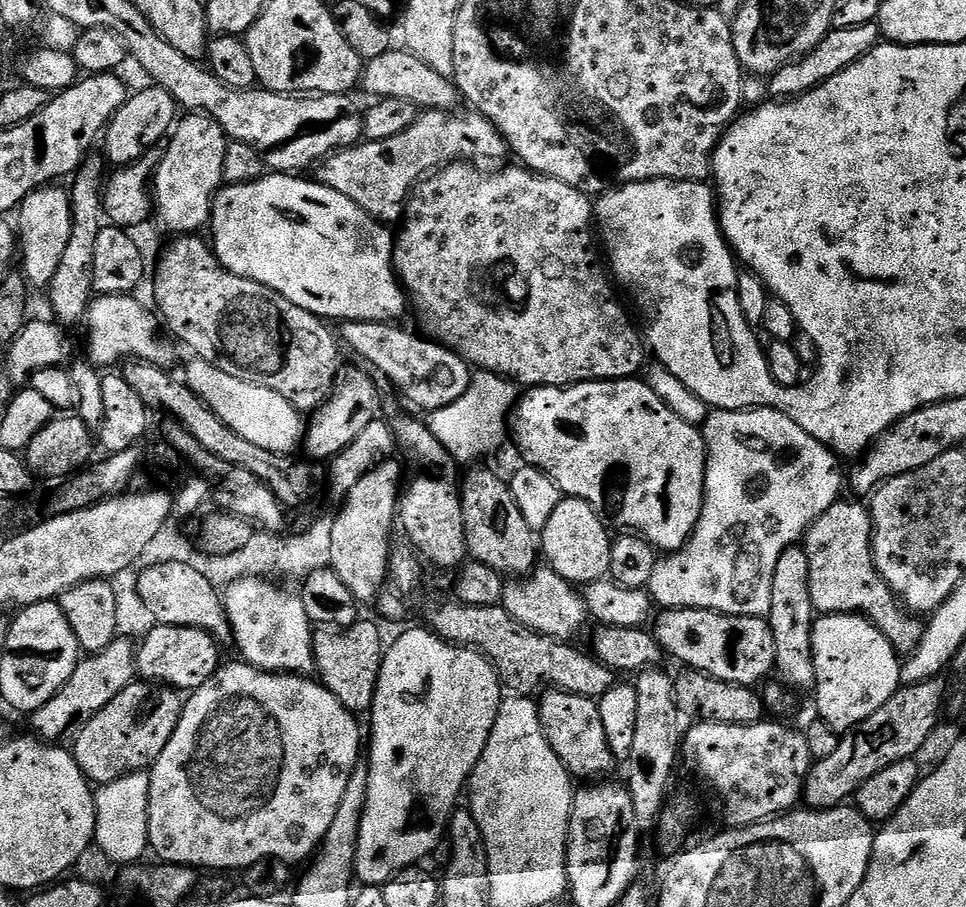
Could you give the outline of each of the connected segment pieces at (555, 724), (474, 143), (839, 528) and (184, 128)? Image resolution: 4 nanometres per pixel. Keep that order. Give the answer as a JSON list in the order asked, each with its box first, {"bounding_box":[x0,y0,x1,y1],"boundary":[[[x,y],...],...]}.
[{"bounding_box":[538,690,618,782],"boundary":[[[548,690],[539,697],[538,707],[540,725],[548,739],[548,745],[552,747],[554,754],[558,754],[564,769],[577,781],[592,782],[597,778],[607,777],[604,775],[612,767],[617,767],[618,761],[610,750],[610,742],[606,742],[606,729],[602,727],[602,714],[595,699]]]},{"bounding_box":[314,110,509,226],"boundary":[[[448,110],[421,111],[416,121],[406,126],[406,130],[394,134],[394,138],[368,140],[351,148],[344,148],[341,152],[333,152],[325,160],[320,161],[315,169],[317,172],[314,172],[314,179],[316,183],[325,184],[330,190],[338,190],[338,194],[346,194],[346,198],[350,198],[354,206],[358,206],[373,220],[388,226],[392,226],[392,223],[395,225],[404,215],[404,206],[408,203],[408,197],[412,195],[413,188],[425,176],[443,168],[445,164],[500,160],[503,156],[509,155],[508,143],[504,141],[498,129],[479,112],[467,111],[457,111],[455,114]]]},{"bounding_box":[802,502,925,654],"boundary":[[[837,502],[834,506],[830,506],[830,510],[826,510],[826,514],[822,514],[812,523],[802,540],[802,547],[810,566],[810,598],[812,599],[812,607],[820,614],[859,614],[863,616],[864,619],[869,620],[869,622],[892,643],[892,648],[897,654],[910,654],[920,645],[920,639],[923,637],[925,625],[923,623],[919,624],[919,622],[916,621],[919,619],[917,619],[915,615],[905,611],[900,601],[896,599],[895,594],[890,591],[886,586],[886,582],[876,572],[876,567],[872,561],[872,518],[869,509],[865,507],[865,505],[863,508],[860,504],[844,503],[845,502]]]},{"bounding_box":[152,114,229,236],"boundary":[[[188,114],[173,127],[167,141],[168,149],[160,164],[158,160],[155,165],[152,178],[154,220],[160,223],[162,231],[172,232],[176,236],[196,234],[203,224],[205,227],[211,221],[212,197],[224,184],[222,161],[226,159],[229,142],[222,126],[218,126],[216,120],[211,120],[209,116]]]}]

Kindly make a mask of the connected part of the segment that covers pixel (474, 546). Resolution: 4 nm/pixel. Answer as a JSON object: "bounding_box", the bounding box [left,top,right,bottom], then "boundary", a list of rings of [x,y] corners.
{"bounding_box":[459,466,538,578],"boundary":[[[472,466],[459,485],[464,542],[468,556],[504,578],[527,576],[538,564],[538,536],[519,513],[509,481],[484,466]]]}

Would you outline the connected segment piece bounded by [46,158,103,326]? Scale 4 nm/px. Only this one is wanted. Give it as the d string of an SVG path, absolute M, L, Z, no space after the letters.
M94 158L87 159L83 166L79 169L73 180L71 181L72 188L69 189L70 208L71 208L71 232L64 249L64 254L60 258L60 264L56 268L56 274L52 278L46 294L50 296L50 304L53 312L56 314L55 319L64 326L67 324L74 324L79 319L80 321L87 315L87 307L91 303L93 290L93 268L94 268L94 247L95 239L98 238L100 229L102 227L102 211L103 211L103 195L102 190L102 178L100 180L100 166L94 161Z

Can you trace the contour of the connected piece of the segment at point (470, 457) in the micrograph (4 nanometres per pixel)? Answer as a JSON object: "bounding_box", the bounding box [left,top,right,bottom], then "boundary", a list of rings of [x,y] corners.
{"bounding_box":[426,371,518,466],"boundary":[[[477,371],[475,375],[473,375],[472,378],[472,384],[469,385],[468,389],[456,402],[450,402],[448,406],[445,408],[438,409],[437,412],[431,413],[427,417],[426,423],[428,425],[428,429],[432,431],[434,434],[434,438],[438,438],[438,442],[442,442],[442,446],[450,455],[452,455],[453,460],[456,461],[457,465],[460,466],[472,466],[475,465],[477,462],[483,461],[480,460],[483,458],[483,456],[488,456],[491,454],[491,452],[496,452],[500,448],[500,443],[504,440],[504,432],[506,436],[506,429],[509,427],[510,424],[510,413],[513,411],[514,405],[517,403],[518,400],[518,388],[515,383],[509,382],[505,377],[502,376],[496,376],[492,372],[481,372]]]}

